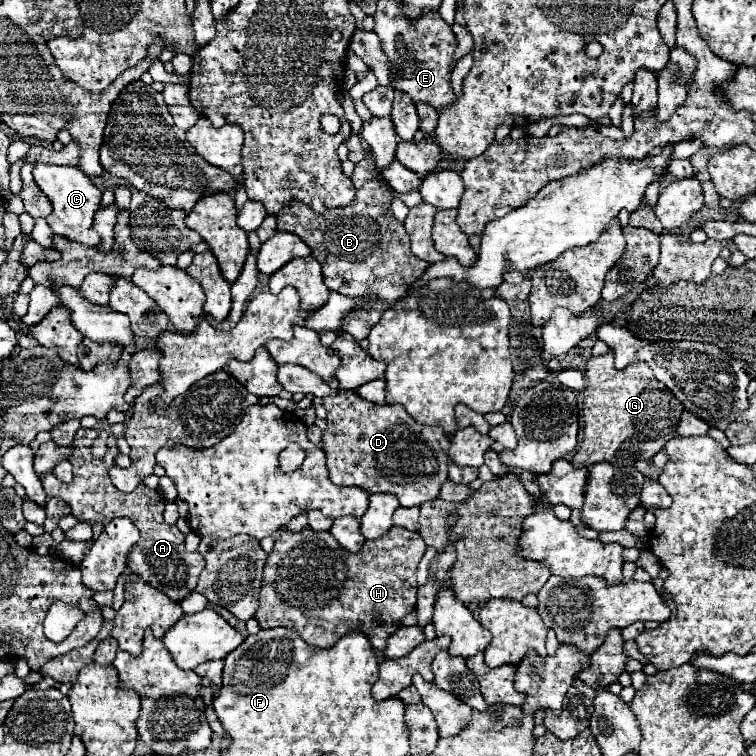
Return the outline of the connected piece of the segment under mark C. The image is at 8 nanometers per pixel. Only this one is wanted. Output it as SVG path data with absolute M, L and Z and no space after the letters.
M34 163L34 181L54 207L54 211L46 217L46 223L50 225L54 235L66 237L74 243L82 243L86 247L96 247L102 243L102 237L92 229L92 219L100 207L102 191L78 167Z

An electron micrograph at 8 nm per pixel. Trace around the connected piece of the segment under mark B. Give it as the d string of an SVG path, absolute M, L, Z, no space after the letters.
M368 151L366 157L356 163L350 177L356 185L352 205L328 209L318 215L302 203L290 201L284 209L280 209L276 229L296 233L312 249L312 257L316 257L322 265L324 283L330 291L338 291L348 297L378 295L384 303L396 303L402 295L406 295L408 287L422 277L430 263L412 255L404 227L388 227L388 223L394 221L390 209L394 193L390 185L380 183L378 173L380 171L374 165L374 157Z

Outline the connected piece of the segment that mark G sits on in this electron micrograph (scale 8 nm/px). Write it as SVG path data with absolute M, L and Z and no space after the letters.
M606 353L602 357L590 357L584 371L586 387L584 387L584 439L580 449L574 453L572 465L582 469L590 467L600 461L608 461L616 467L628 467L634 465L638 459L652 459L670 439L676 437L676 427L682 415L682 403L666 389L656 377L652 375L652 369L648 365L632 365L632 369L618 371L614 369L612 353Z

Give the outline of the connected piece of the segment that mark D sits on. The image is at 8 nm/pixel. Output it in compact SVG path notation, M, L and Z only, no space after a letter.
M338 391L336 395L328 395L324 397L324 403L326 407L326 431L324 431L324 437L322 437L322 451L326 453L326 467L328 467L328 473L330 473L330 481L334 485L340 485L340 487L360 487L368 493L392 493L398 497L400 505L402 507L412 507L412 505L422 505L426 501L432 501L438 497L440 493L440 485L448 479L448 445L450 445L450 439L448 435L440 429L440 427L428 427L428 425L420 425L416 423L402 405L374 405L374 403L368 403L364 401L356 391Z

